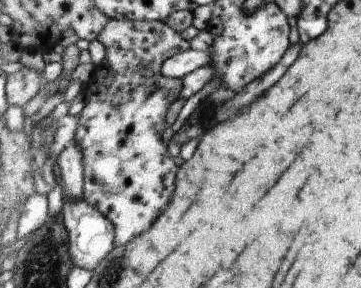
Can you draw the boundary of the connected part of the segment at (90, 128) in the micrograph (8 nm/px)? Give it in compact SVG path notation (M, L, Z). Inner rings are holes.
M124 18L110 19L98 41L105 47L105 56L85 86L84 108L79 114L74 140L83 151L84 200L113 223L115 243L123 246L148 232L158 220L161 209L165 209L175 195L180 167L169 156L167 145L163 143L163 131L167 128L167 109L180 98L183 85L181 80L164 77L162 68L167 59L191 49L191 44L167 23Z

